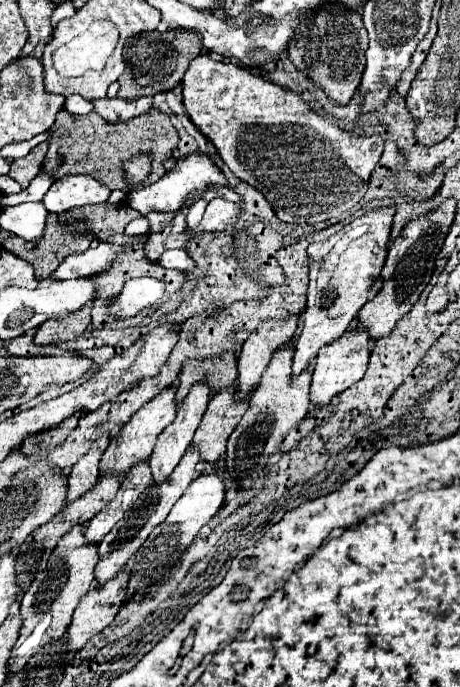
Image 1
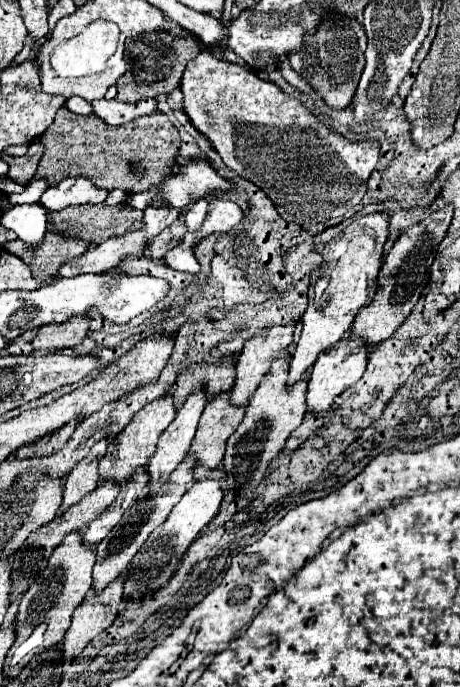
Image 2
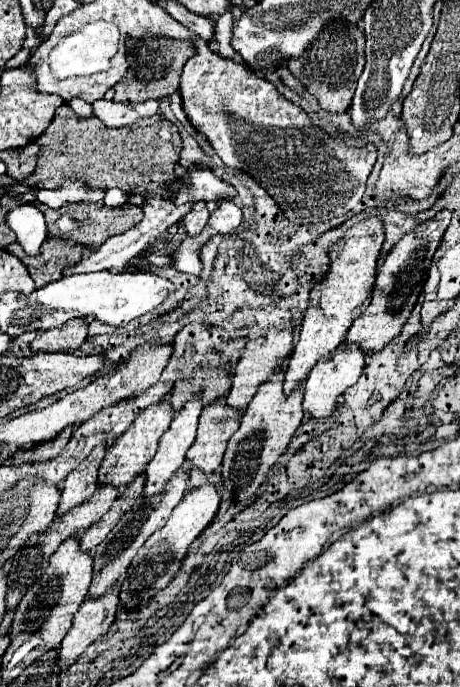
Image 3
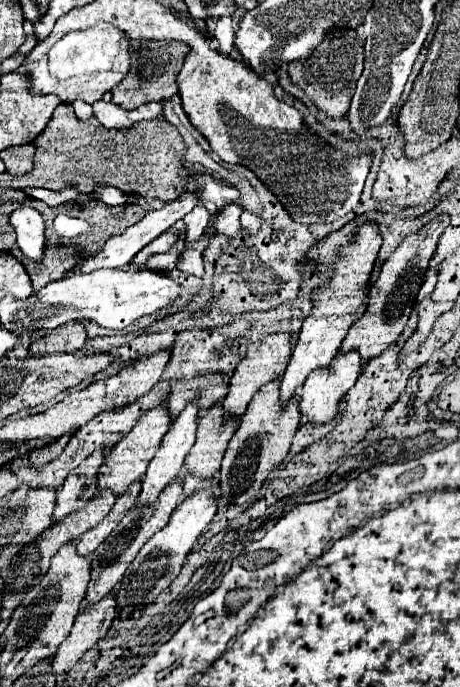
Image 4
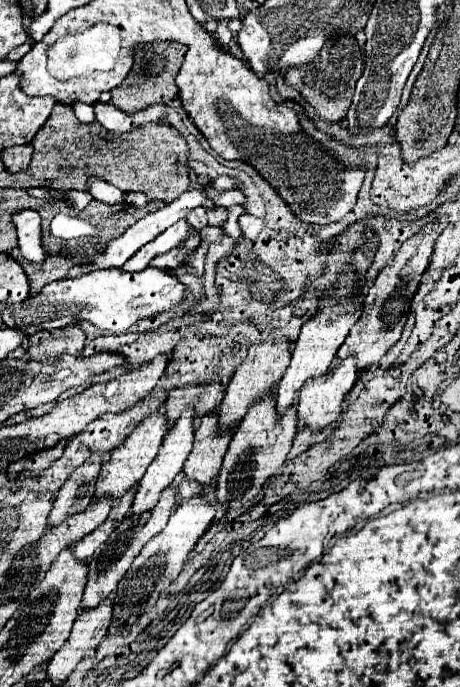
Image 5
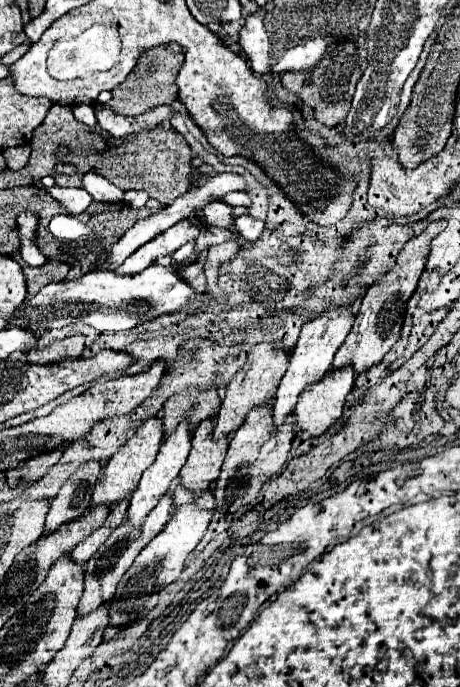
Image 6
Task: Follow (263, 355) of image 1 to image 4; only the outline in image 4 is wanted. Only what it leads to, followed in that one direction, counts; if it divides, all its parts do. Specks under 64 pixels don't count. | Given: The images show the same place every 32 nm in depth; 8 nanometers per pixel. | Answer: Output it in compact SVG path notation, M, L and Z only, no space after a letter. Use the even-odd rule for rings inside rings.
M270 334L270 336L262 338L262 340L250 342L248 348L246 348L246 356L240 360L240 364L236 366L236 370L234 370L234 374L230 378L230 390L228 390L228 396L222 402L224 410L232 412L232 418L240 418L246 412L246 406L250 404L254 394L264 384L268 384L270 380L284 374L284 368L288 366L288 360L290 360L290 354L292 354L290 334Z

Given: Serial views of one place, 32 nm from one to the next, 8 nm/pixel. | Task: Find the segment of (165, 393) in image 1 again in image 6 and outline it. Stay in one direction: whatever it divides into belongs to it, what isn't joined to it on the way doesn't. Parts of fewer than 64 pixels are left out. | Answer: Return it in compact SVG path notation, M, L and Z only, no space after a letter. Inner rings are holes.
M152 416L148 420L144 420L142 426L136 428L134 436L128 438L128 442L102 466L102 472L96 480L96 486L94 486L94 494L92 494L92 506L96 504L108 504L112 506L114 502L122 500L126 494L130 494L140 478L142 478L142 472L154 462L158 450L160 450L160 442L164 438L164 424L162 424L162 418L158 416Z

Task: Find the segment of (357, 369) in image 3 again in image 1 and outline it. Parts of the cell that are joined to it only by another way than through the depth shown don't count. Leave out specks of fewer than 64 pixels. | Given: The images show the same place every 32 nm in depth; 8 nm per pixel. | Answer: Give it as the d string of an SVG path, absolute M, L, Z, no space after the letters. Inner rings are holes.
M352 322L348 326L348 330L338 338L334 340L332 344L326 344L324 348L320 348L318 356L316 356L316 366L314 366L314 376L312 376L312 388L310 388L310 400L312 400L312 406L328 406L330 400L344 392L346 388L350 388L352 384L356 384L366 368L368 368L368 356L370 356L370 350L372 350L372 344L370 344L370 336L368 336L368 330L356 322Z

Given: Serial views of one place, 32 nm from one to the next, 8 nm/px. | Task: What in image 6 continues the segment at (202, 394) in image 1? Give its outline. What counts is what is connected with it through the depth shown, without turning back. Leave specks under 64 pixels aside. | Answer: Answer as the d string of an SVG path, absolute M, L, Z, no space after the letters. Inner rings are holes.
M180 420L178 428L170 434L170 436L164 436L162 440L162 446L160 446L160 452L156 456L156 460L150 464L150 468L144 472L138 488L134 490L132 494L132 502L130 502L130 508L128 508L128 516L126 520L130 524L140 524L140 520L144 520L144 516L148 516L148 512L158 504L160 496L168 490L170 482L180 474L180 468L184 466L186 458L188 458L188 452L190 452L190 444L192 444L192 430L188 426L188 420Z

